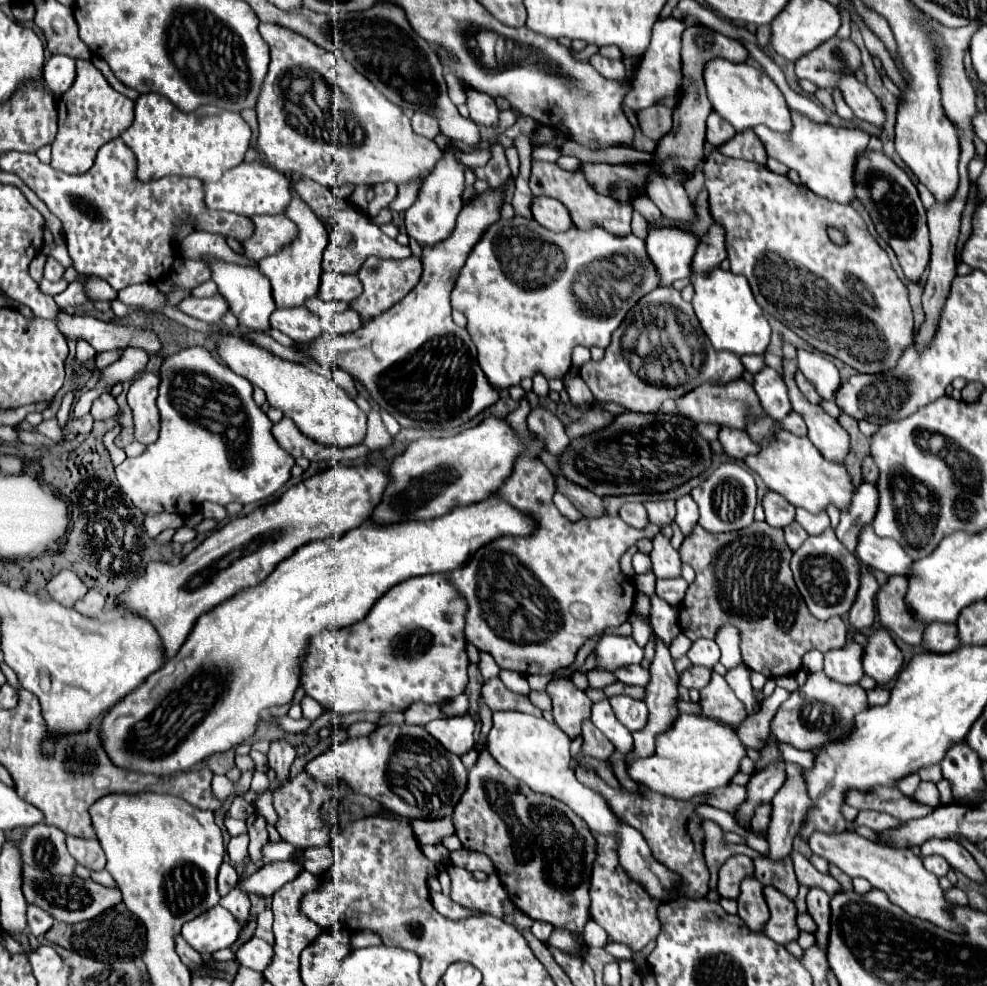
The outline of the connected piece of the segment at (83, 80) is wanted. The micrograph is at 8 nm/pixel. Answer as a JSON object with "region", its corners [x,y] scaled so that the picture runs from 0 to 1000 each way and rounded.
{"region":[[[85,60],[77,62],[77,82],[63,98],[57,100],[57,109],[59,137],[53,145],[51,167],[57,173],[73,177],[87,175],[93,169],[99,151],[105,145],[122,139],[128,133],[128,129],[132,129],[132,125],[136,123],[136,102],[116,92],[105,80],[105,76],[91,62]]]}

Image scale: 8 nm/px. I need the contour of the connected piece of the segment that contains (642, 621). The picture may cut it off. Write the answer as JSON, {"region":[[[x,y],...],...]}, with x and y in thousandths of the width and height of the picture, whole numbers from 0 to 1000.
{"region":[[[644,618],[638,620],[636,630],[640,632],[640,646],[644,648],[644,652],[646,652],[648,656],[652,656],[652,654],[657,652],[657,648],[659,648],[659,640],[661,640],[659,630],[657,630],[655,626],[650,626]]]}

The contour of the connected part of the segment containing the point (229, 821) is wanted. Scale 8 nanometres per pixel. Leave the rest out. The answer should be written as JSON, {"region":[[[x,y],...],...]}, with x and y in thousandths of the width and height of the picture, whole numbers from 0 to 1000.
{"region":[[[229,829],[229,831],[227,831],[227,837],[229,837],[229,843],[231,843],[233,849],[241,849],[241,847],[245,847],[245,845],[251,845],[249,833],[241,833],[241,831]]]}

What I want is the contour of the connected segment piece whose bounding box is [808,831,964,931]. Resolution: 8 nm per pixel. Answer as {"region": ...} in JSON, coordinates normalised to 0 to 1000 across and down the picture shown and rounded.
{"region":[[[861,843],[847,845],[847,847],[825,845],[821,847],[819,857],[827,867],[835,869],[839,875],[849,877],[861,889],[875,889],[877,894],[881,894],[886,902],[896,904],[900,912],[906,918],[914,920],[920,928],[944,934],[950,940],[958,940],[960,944],[977,944],[975,940],[971,940],[967,932],[963,932],[963,926],[960,926],[963,916],[956,912],[956,906],[950,898],[948,887],[938,883],[938,879],[934,877],[934,869],[926,867],[922,861],[902,861],[898,857],[879,853]]]}

